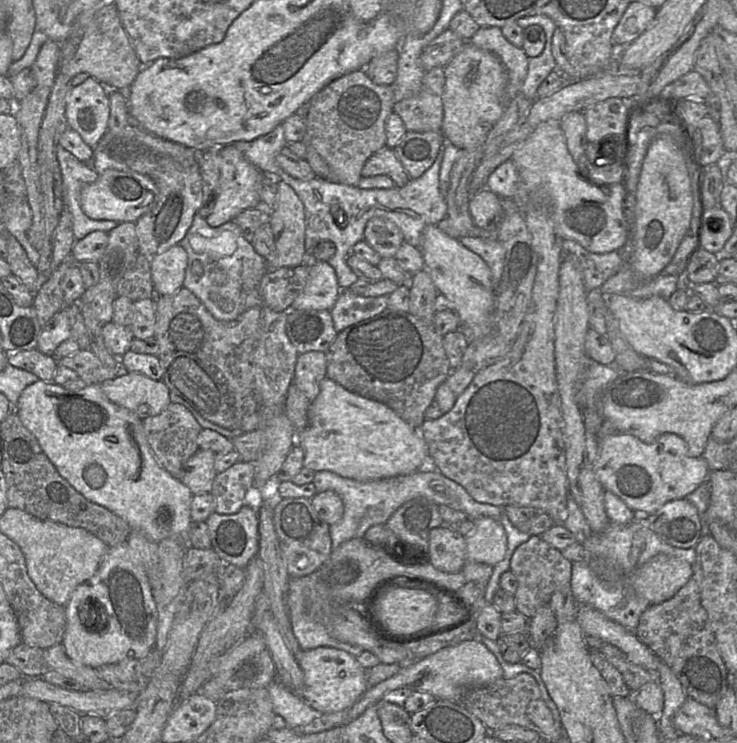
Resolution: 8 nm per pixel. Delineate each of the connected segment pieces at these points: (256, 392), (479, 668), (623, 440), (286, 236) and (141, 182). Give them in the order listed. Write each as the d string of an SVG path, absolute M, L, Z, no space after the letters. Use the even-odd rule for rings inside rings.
M182 287L172 295L158 295L156 299L155 328L153 337L158 343L158 354L161 368L161 381L167 386L170 402L186 407L190 405L204 419L228 430L250 432L261 419L275 417L283 412L277 403L281 400L286 381L289 378L278 378L277 373L254 379L251 384L253 362L251 360L251 338L260 330L260 317L263 306L251 307L236 320L223 322L215 319L202 302L187 288Z
M464 641L412 661L401 667L400 671L379 684L368 687L366 692L348 709L348 716L341 725L348 724L358 718L371 705L396 689L408 688L412 691L427 692L437 700L457 701L464 689L491 684L502 677L502 669L496 657L480 641Z
M627 433L602 436L594 471L604 490L622 499L638 519L645 519L669 501L685 498L708 481L711 472L706 460L690 456L686 441L672 433L659 435L650 442Z
M286 182L277 183L277 205L271 210L269 222L275 240L275 250L267 257L269 271L295 267L306 261L303 203Z
M108 169L82 189L80 204L83 213L90 219L134 223L154 206L157 194L156 184L151 177L132 170Z

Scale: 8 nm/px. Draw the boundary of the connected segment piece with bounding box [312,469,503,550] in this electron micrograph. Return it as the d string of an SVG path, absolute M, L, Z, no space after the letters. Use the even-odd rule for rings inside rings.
M436 469L433 471L416 471L402 476L373 481L359 481L330 471L315 472L312 483L317 493L328 490L337 493L344 506L342 518L330 525L332 550L353 538L364 538L365 532L373 525L385 524L390 516L405 502L414 498L424 498L437 506L448 506L466 513L470 519L489 517L499 521L502 507L475 501L466 490L455 481L447 478Z

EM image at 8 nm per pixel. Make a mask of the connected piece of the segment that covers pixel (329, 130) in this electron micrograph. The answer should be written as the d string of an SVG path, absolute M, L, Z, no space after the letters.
M363 70L343 75L316 93L306 114L305 144L311 145L329 165L333 181L356 186L366 160L386 147L385 124L393 112L394 85L374 83Z

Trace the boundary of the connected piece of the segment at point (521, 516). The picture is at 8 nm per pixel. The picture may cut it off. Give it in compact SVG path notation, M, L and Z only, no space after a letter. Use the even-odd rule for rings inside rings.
M511 505L503 510L514 527L530 536L541 535L554 525L547 513L536 508Z

